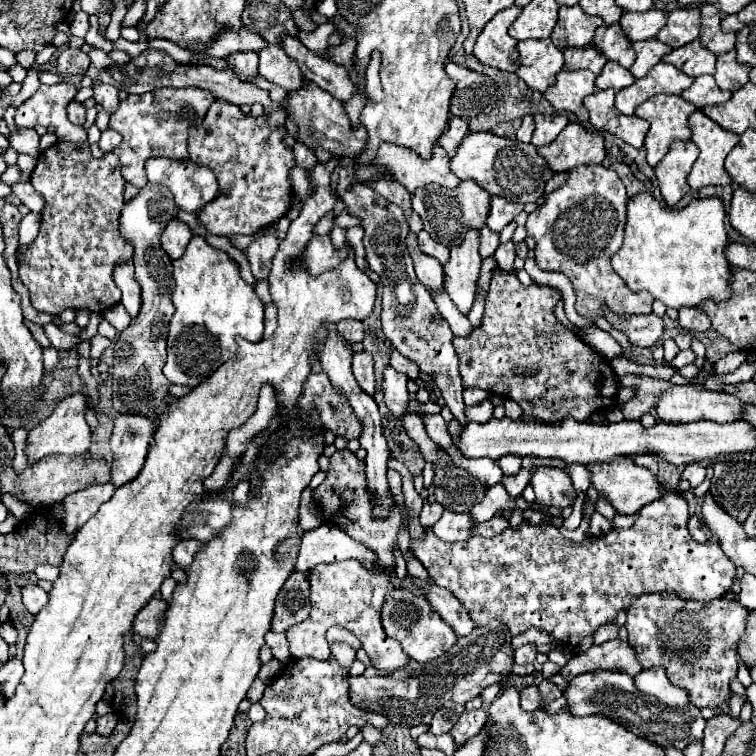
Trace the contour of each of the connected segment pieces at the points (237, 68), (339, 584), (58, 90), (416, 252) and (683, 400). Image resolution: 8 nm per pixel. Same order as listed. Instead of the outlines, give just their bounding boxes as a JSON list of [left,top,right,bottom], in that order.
[[226,53,258,83],[286,561,410,671],[15,83,87,145],[406,233,444,291],[654,387,742,423]]

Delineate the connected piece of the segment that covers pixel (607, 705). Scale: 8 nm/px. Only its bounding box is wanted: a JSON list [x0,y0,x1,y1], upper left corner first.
[564,671,706,749]

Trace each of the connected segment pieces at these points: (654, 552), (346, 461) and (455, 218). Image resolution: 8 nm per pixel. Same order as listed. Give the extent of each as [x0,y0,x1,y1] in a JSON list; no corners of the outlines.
[[410,493,736,647],[314,449,408,563],[412,181,490,249]]

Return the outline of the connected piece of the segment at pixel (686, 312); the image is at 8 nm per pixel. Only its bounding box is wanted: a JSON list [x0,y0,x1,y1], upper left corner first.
[678,307,710,331]

